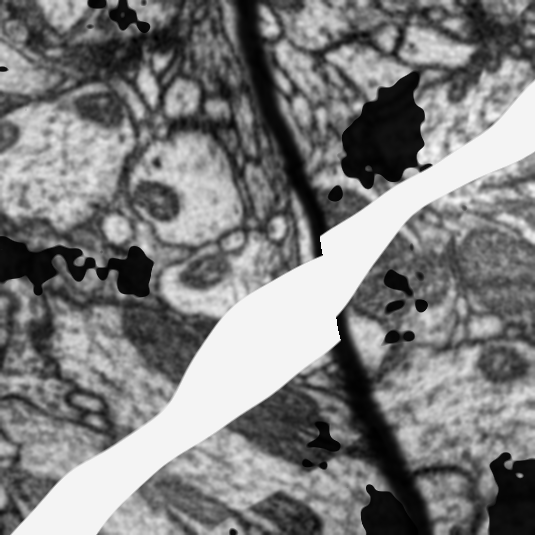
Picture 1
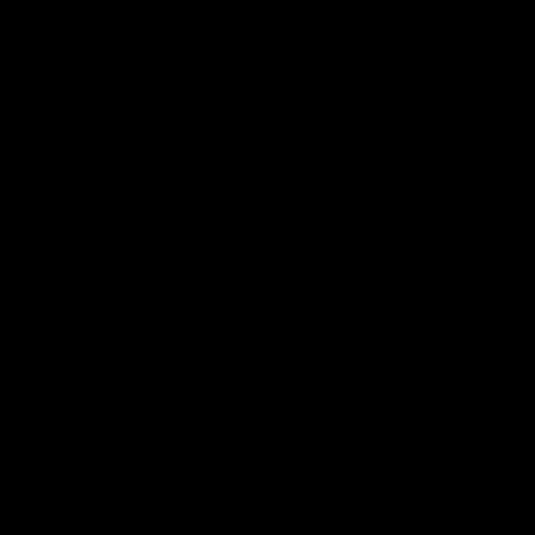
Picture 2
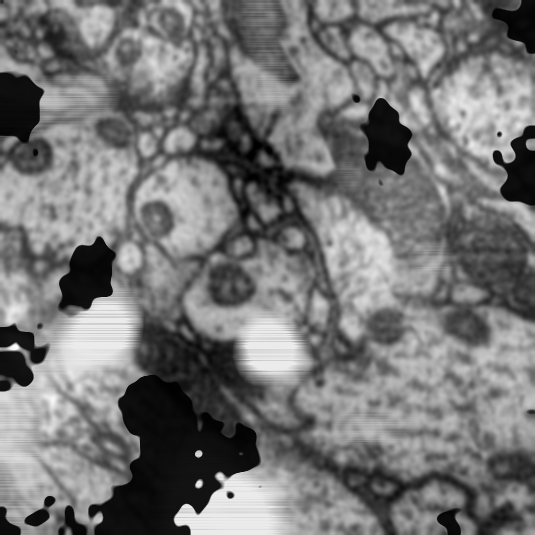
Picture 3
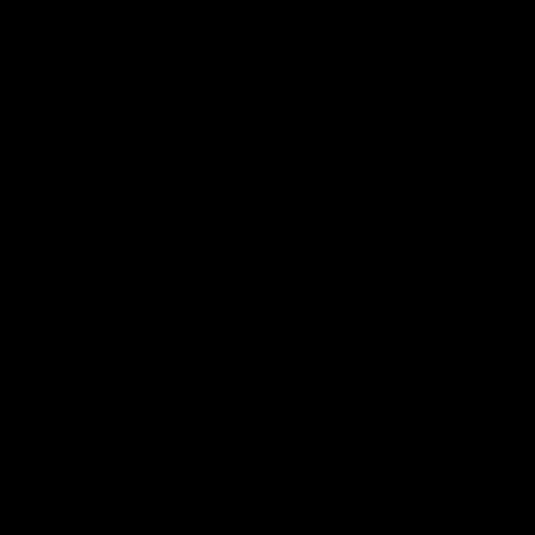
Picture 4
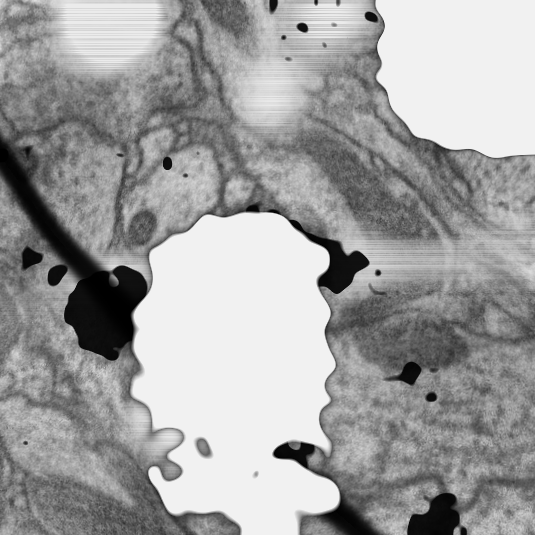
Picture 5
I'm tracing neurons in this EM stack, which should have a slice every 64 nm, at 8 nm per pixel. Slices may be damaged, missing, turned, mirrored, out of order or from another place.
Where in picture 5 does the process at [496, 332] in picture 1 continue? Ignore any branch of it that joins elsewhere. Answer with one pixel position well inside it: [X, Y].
[500, 325]

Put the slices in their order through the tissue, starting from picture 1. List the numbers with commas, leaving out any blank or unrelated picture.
1, 3, 5

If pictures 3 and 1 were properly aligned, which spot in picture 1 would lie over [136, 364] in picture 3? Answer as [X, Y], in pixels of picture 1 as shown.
[113, 327]

